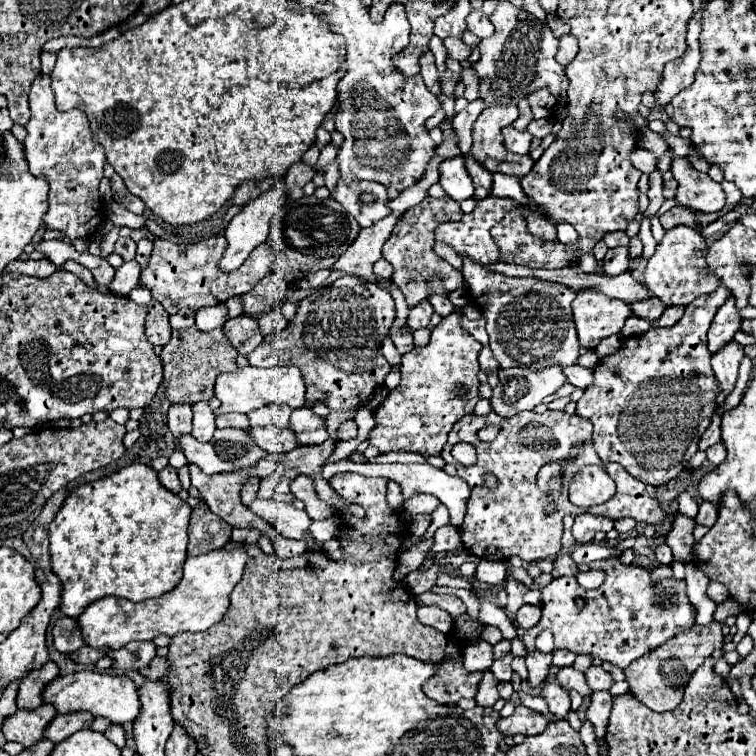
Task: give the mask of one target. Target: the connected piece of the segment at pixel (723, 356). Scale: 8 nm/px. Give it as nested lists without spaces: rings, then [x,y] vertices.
[[[736,341],[728,343],[726,347],[722,347],[722,351],[712,355],[712,369],[714,369],[714,375],[716,375],[718,385],[720,385],[720,391],[716,395],[716,415],[722,415],[720,407],[724,405],[726,397],[736,387],[738,365],[740,365],[742,357],[744,357],[744,349]]]

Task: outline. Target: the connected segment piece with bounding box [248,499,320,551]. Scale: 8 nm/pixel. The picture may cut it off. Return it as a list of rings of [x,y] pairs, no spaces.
[[[256,499],[254,503],[248,505],[248,509],[262,517],[264,521],[268,521],[270,525],[274,525],[284,537],[288,539],[302,539],[308,543],[310,551],[320,551],[320,547],[316,545],[316,541],[310,537],[308,527],[310,527],[310,517],[306,511],[298,511],[296,507],[288,507],[286,503],[280,503],[276,499]]]

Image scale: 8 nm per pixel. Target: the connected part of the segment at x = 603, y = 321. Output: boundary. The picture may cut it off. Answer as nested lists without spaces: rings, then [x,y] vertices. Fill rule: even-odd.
[[[580,291],[572,301],[572,311],[578,341],[584,349],[596,349],[602,339],[618,335],[624,321],[632,315],[624,301],[608,299],[596,291]]]

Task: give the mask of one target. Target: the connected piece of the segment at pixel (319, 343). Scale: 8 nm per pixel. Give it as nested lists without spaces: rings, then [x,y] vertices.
[[[344,275],[336,279],[332,285],[320,287],[306,299],[298,301],[294,319],[282,331],[266,337],[264,343],[248,355],[248,363],[252,367],[296,365],[306,381],[306,405],[322,401],[332,411],[352,411],[366,405],[374,395],[374,391],[384,385],[384,379],[390,373],[390,365],[384,359],[380,347],[394,319],[396,319],[394,299],[384,287],[380,287],[378,283],[360,281],[358,277]]]

